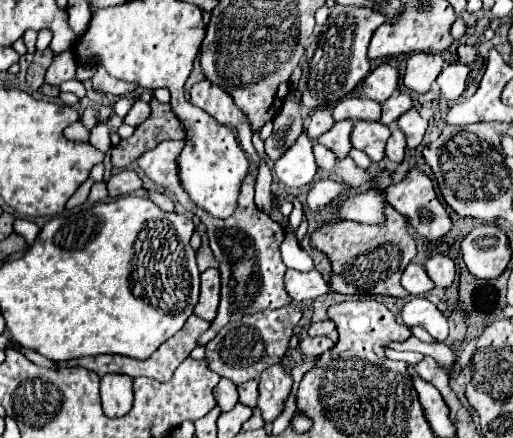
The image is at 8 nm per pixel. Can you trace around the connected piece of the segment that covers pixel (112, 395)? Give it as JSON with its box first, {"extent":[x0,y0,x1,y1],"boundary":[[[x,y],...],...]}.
{"extent":[100,374,134,418],"boundary":[[[108,374],[100,380],[100,394],[102,394],[102,408],[104,414],[110,418],[120,418],[130,412],[134,404],[132,396],[132,378],[122,374]]]}

